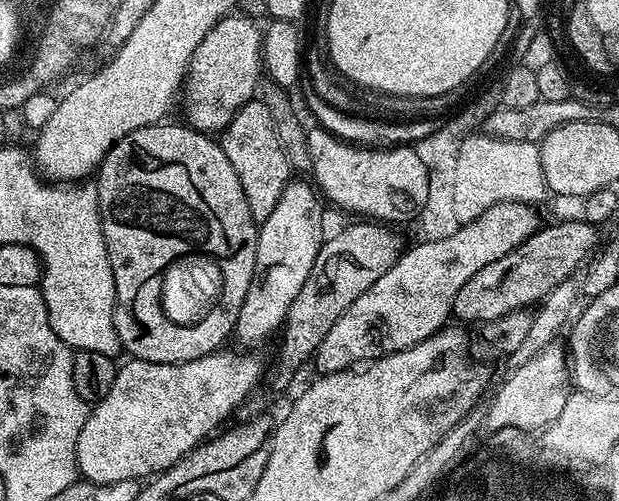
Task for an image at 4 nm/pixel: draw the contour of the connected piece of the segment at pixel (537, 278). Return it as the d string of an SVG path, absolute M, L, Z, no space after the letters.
M583 219L539 228L514 251L488 263L462 285L452 304L453 318L472 323L494 323L506 314L539 304L555 287L573 276L581 268L580 263L597 250L598 233L597 226Z

